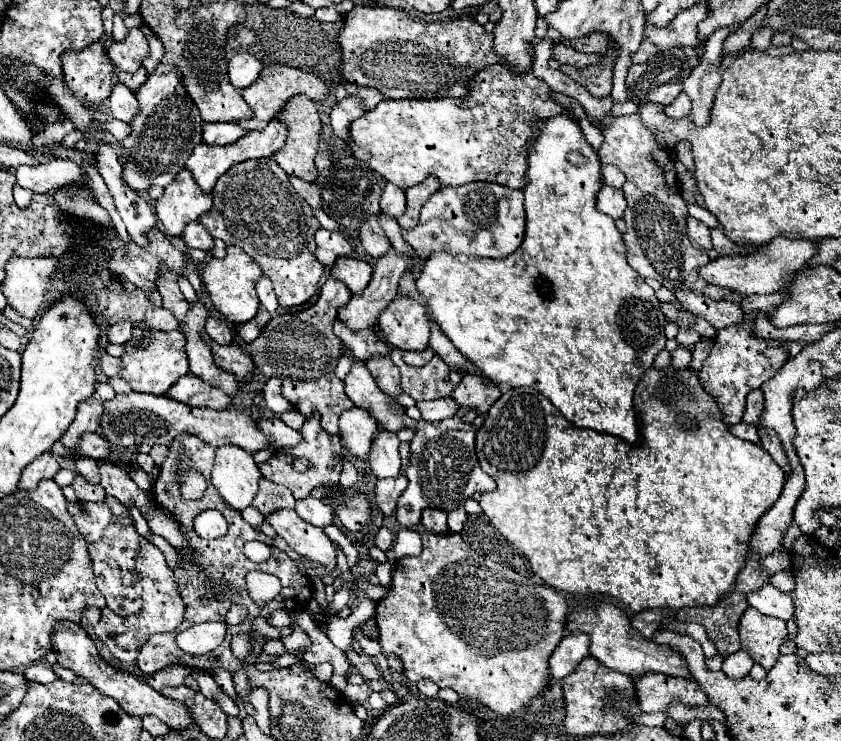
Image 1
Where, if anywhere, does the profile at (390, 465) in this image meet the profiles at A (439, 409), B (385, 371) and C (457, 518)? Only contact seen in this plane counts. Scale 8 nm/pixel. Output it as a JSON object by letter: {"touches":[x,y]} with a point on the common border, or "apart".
{"A":"apart","B":"apart","C":"apart"}

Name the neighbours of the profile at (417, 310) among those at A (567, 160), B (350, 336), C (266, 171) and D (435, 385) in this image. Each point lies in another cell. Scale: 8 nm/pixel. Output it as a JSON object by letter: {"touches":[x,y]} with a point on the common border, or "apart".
{"A":{"touches":[426,310]},"B":{"touches":[385,340]},"C":"apart","D":{"touches":[398,347]}}

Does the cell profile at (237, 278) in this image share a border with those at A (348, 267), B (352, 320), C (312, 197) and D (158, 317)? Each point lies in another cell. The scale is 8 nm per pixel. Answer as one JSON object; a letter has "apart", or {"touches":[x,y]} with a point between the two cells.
{"A":"apart","B":"apart","C":"apart","D":"apart"}

